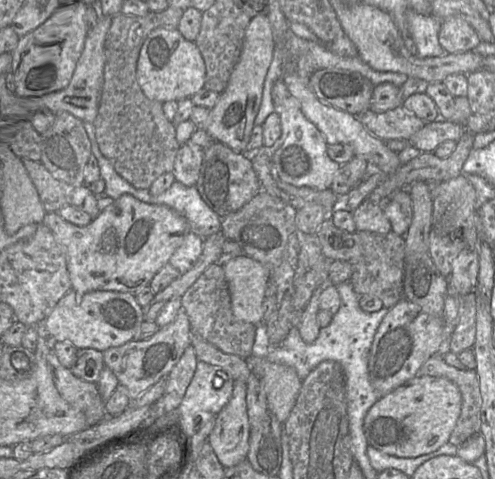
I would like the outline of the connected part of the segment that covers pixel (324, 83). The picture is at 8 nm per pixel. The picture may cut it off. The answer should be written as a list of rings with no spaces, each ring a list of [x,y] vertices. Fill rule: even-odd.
[[[336,67],[313,72],[309,86],[321,102],[355,116],[369,109],[375,87],[360,73]]]

